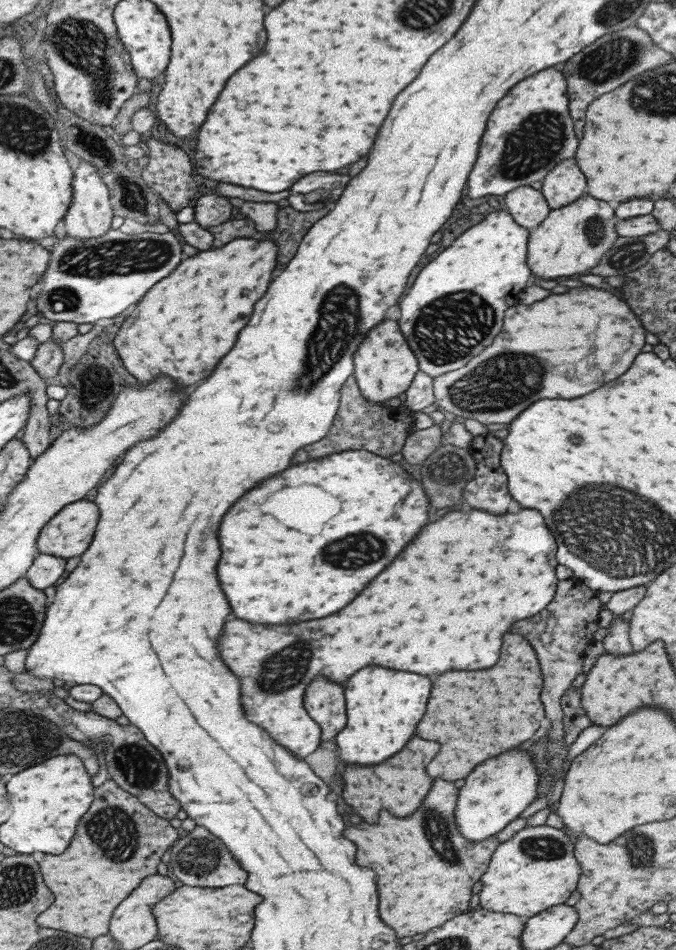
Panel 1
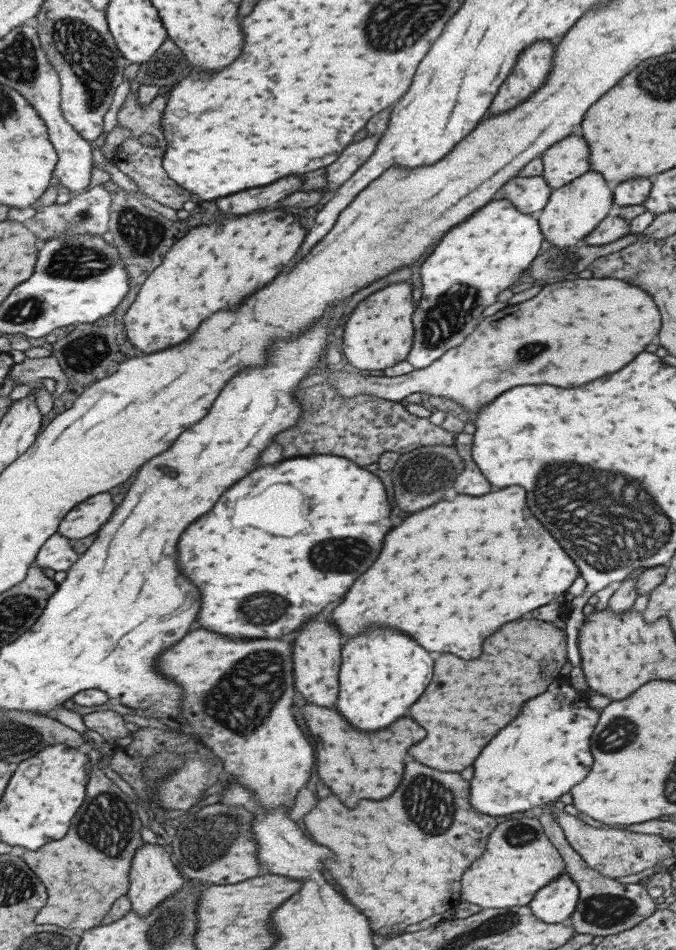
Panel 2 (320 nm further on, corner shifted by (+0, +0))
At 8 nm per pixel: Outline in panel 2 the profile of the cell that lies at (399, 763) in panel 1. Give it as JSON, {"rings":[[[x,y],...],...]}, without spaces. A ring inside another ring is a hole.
{"rings":[[[303,704],[301,712],[305,730],[309,732],[309,740],[315,750],[315,772],[339,800],[343,798],[347,808],[353,808],[361,798],[381,800],[389,796],[401,778],[407,748],[425,736],[425,730],[409,718],[401,718],[379,732],[365,732],[347,724],[334,707]],[[335,772],[341,772],[341,776],[337,774],[337,782],[333,778]]]}

